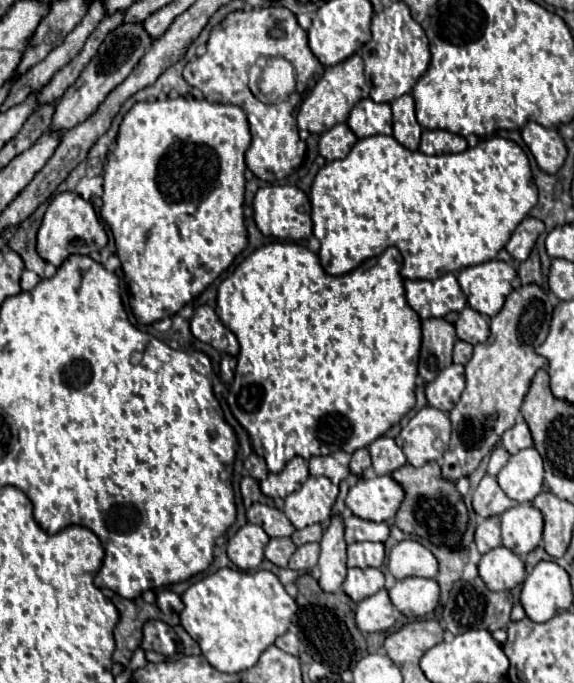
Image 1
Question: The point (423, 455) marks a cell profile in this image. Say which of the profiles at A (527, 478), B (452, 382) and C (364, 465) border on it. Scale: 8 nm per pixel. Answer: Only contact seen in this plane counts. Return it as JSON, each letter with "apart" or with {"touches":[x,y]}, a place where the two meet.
{"A":"apart","B":{"touches":[437,408]},"C":"apart"}

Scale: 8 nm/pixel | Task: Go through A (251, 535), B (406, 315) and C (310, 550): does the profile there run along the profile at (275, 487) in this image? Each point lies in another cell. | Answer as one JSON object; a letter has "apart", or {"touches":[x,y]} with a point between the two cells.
{"A":"apart","B":{"touches":[288,461]},"C":"apart"}

